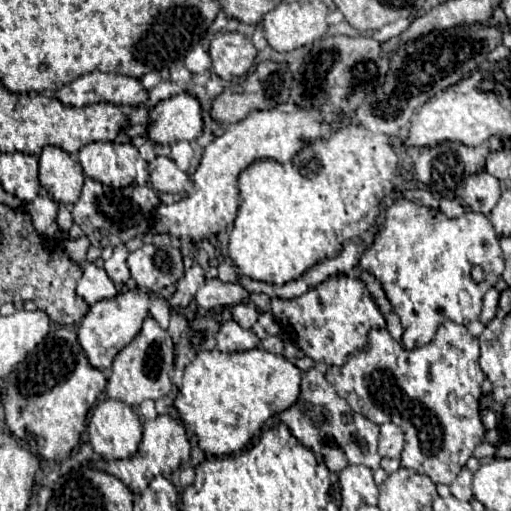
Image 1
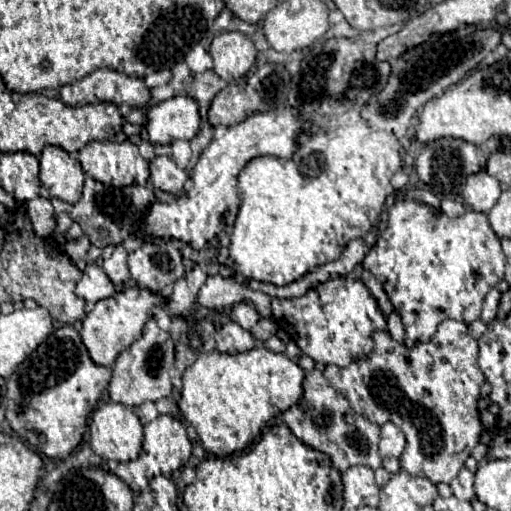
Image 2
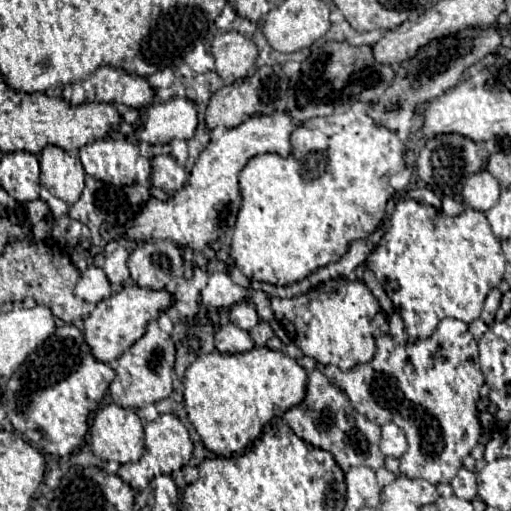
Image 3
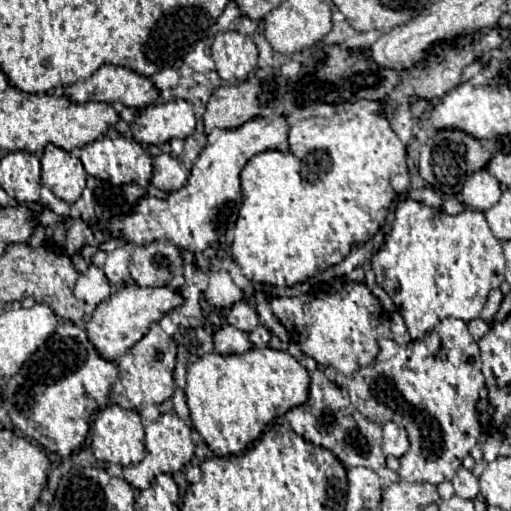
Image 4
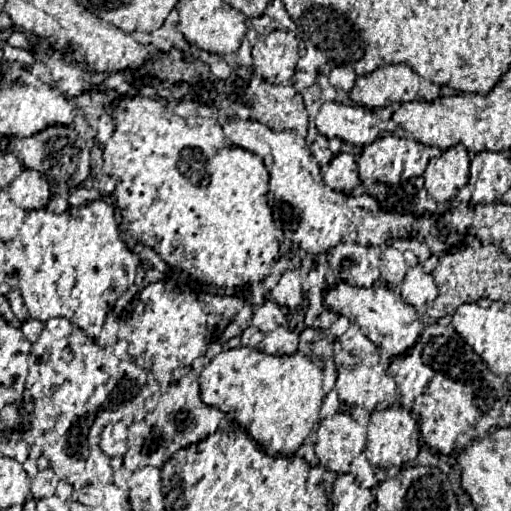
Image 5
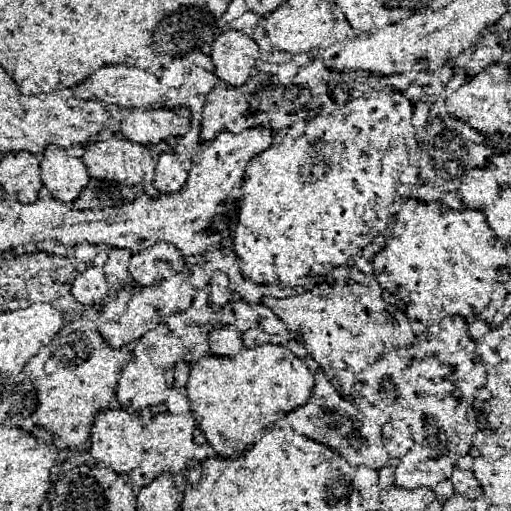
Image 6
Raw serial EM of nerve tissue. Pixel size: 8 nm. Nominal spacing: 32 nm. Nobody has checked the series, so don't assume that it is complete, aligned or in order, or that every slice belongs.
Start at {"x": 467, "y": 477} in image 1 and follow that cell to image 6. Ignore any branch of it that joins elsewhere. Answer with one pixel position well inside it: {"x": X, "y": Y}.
{"x": 467, "y": 486}

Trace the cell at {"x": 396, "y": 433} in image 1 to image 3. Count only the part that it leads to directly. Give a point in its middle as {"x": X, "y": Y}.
{"x": 394, "y": 444}

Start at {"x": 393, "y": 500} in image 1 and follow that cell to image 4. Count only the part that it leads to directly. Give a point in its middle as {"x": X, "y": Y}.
{"x": 401, "y": 503}

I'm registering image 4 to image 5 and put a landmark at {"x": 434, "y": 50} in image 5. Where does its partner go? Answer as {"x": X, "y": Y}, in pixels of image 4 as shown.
{"x": 76, "y": 50}

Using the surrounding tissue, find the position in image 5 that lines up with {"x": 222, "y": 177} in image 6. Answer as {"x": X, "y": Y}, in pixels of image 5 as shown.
{"x": 288, "y": 177}

